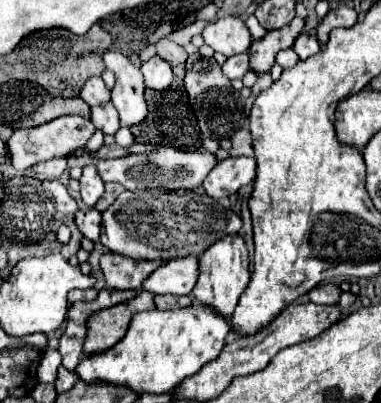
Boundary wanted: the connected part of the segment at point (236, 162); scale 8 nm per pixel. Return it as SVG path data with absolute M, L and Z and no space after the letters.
M228 157L208 173L202 187L212 199L224 199L234 195L240 187L248 185L254 177L256 177L254 157Z

